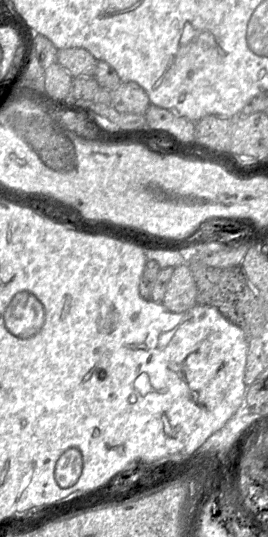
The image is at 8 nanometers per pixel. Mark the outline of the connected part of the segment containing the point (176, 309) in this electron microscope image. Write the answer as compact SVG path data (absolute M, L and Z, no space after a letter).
M187 263L173 269L162 305L173 313L181 313L197 305L197 287Z

